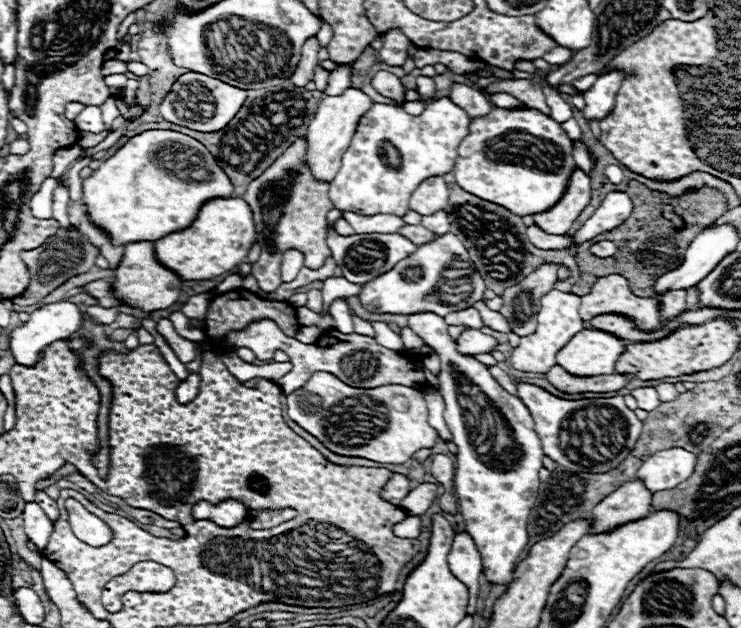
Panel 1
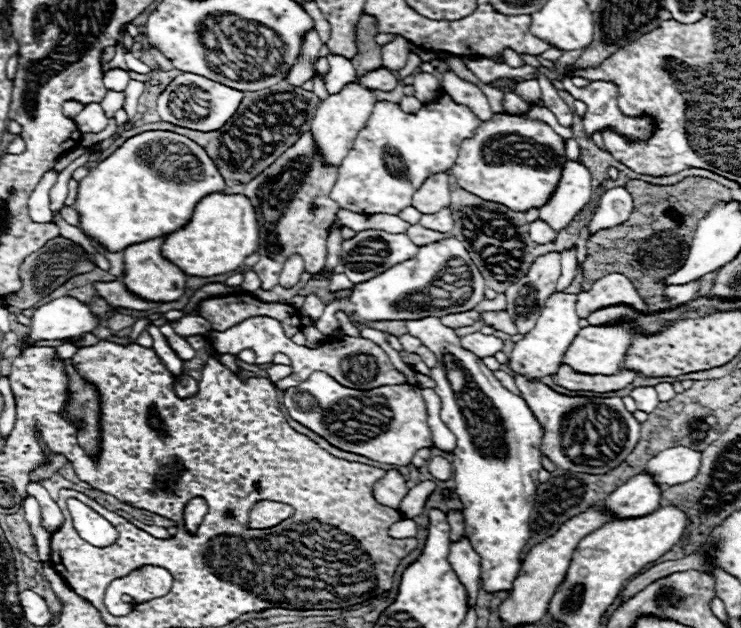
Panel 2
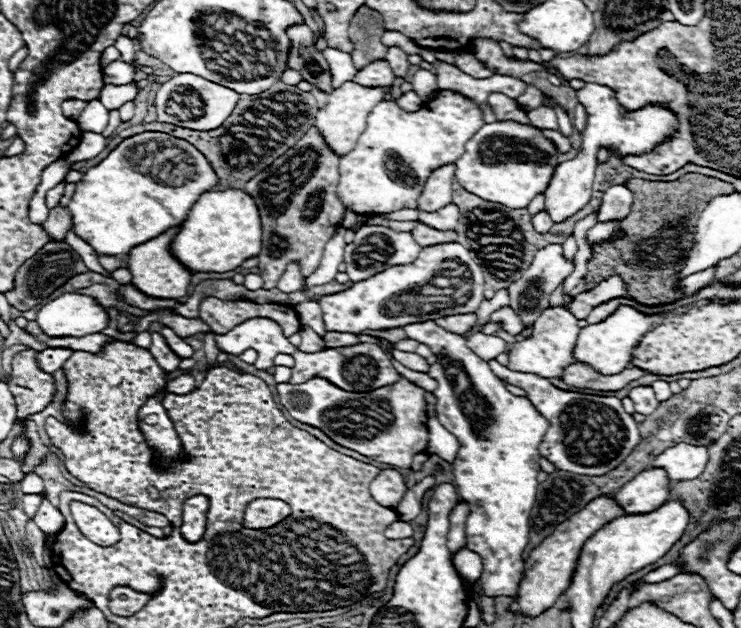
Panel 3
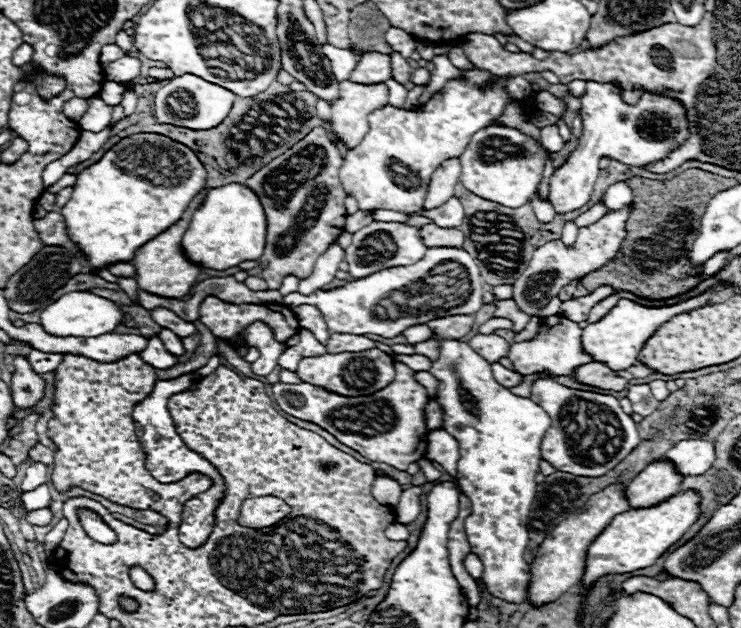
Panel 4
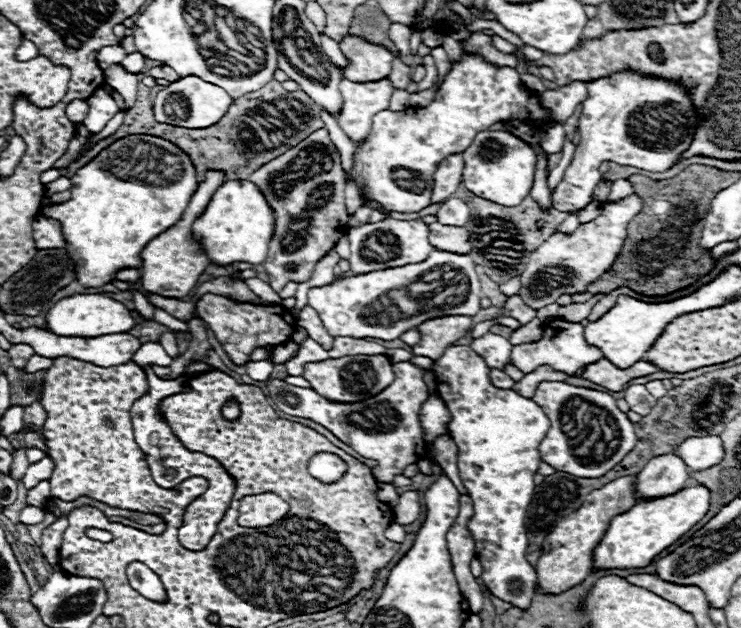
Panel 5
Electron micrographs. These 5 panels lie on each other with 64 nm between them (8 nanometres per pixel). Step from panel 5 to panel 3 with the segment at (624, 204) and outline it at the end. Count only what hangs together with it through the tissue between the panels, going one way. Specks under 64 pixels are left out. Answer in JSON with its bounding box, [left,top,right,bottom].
[508,220,622,326]

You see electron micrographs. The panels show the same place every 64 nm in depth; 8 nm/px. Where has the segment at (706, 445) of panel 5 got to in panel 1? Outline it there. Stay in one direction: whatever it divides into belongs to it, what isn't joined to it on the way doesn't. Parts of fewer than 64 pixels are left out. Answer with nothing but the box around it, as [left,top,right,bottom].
[636,448,696,492]

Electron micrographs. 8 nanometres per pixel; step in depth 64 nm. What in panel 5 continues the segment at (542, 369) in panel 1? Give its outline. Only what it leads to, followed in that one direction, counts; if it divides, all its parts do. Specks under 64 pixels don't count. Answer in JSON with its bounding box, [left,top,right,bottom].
[512,320,604,374]

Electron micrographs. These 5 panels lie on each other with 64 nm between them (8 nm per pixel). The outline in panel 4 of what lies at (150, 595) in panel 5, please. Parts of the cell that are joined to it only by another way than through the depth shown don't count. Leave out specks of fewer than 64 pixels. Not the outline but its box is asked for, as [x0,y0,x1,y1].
[130,566,154,590]

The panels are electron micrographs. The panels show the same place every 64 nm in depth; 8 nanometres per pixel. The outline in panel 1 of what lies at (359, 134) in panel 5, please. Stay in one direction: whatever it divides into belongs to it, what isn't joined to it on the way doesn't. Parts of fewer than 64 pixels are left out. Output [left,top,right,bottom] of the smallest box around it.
[306,88,374,182]

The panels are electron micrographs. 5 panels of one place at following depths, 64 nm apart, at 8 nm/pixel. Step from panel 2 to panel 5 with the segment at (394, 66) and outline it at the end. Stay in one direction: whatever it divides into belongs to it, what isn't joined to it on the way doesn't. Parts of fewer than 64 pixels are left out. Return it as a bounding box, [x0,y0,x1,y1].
[390,56,412,90]

